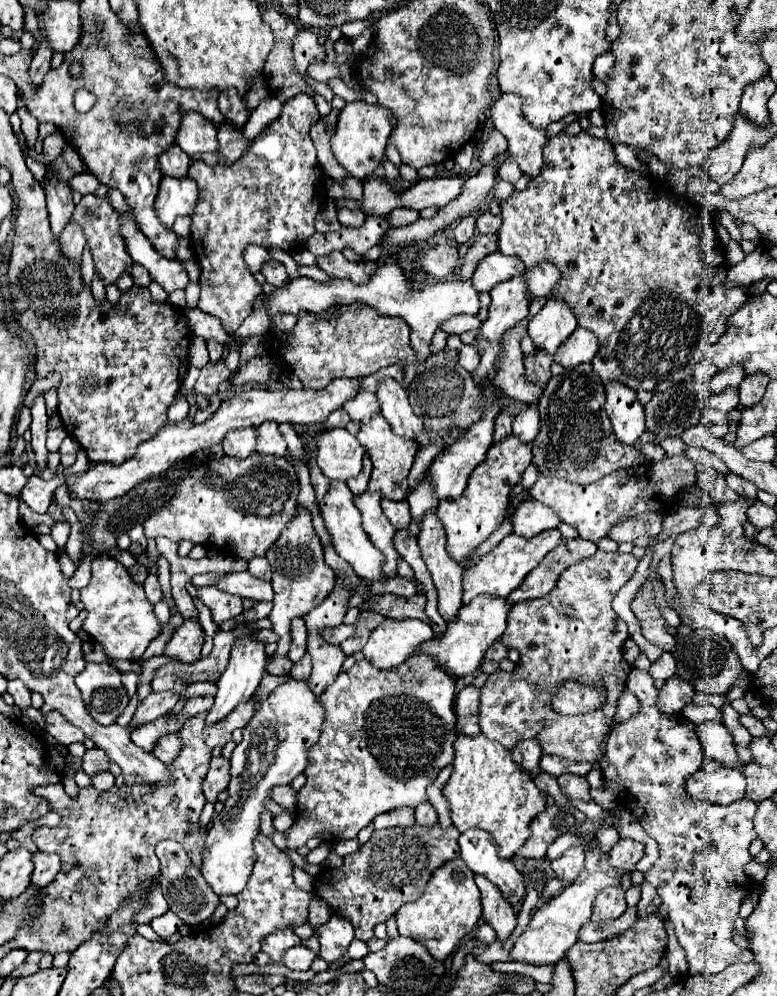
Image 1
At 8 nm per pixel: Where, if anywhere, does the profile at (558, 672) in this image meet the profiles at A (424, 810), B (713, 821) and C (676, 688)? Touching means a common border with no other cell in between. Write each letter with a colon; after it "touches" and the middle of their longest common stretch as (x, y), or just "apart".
A: apart
B: touches (627, 677)
C: apart

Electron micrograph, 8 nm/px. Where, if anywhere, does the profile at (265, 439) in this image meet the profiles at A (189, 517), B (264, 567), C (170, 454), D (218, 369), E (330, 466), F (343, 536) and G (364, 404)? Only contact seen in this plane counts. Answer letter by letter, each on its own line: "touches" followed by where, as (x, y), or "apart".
A: touches (269, 454)
B: apart
C: touches (268, 420)
D: apart
E: apart
F: apart
G: apart

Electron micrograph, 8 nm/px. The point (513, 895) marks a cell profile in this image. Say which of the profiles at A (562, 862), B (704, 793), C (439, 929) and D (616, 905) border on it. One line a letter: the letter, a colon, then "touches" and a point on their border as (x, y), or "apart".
A: apart
B: apart
C: touches (467, 864)
D: apart

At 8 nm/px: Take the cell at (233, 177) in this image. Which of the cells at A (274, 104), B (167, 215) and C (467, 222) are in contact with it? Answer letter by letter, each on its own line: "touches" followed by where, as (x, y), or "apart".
A: touches (271, 122)
B: touches (197, 195)
C: apart

